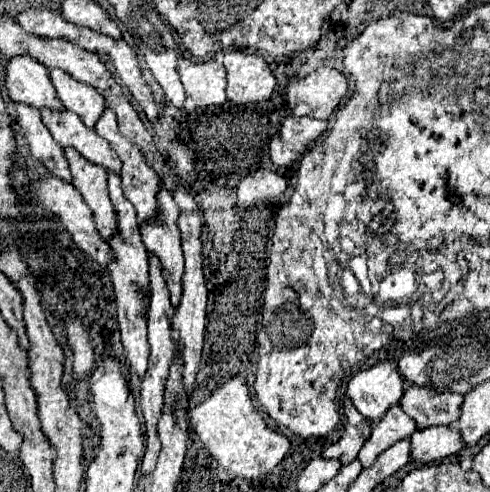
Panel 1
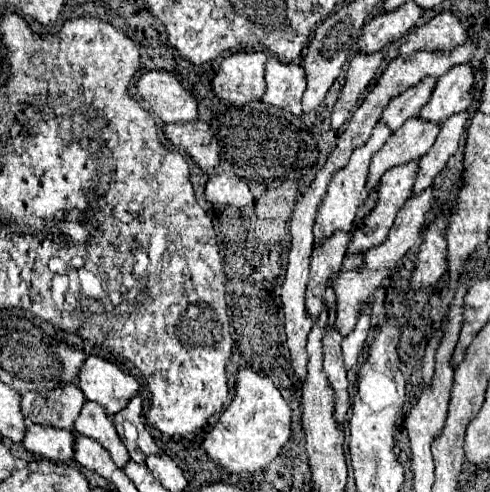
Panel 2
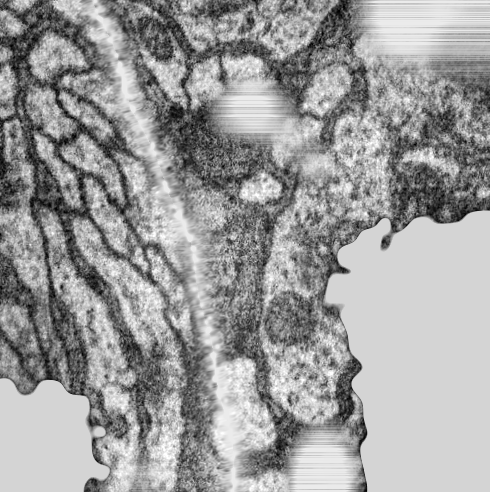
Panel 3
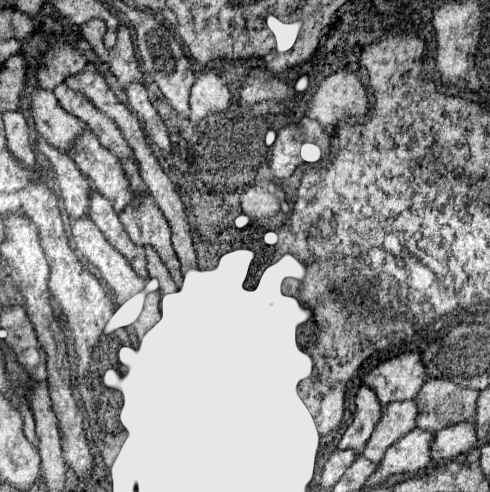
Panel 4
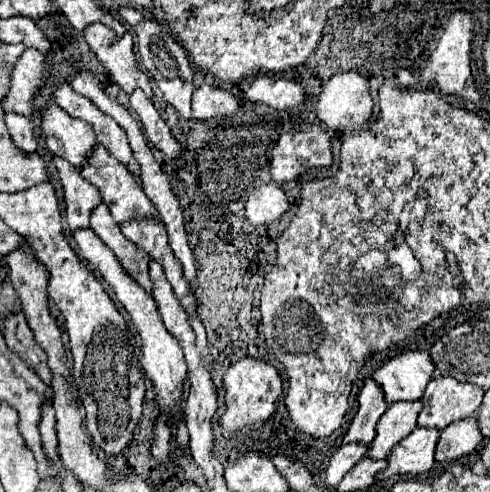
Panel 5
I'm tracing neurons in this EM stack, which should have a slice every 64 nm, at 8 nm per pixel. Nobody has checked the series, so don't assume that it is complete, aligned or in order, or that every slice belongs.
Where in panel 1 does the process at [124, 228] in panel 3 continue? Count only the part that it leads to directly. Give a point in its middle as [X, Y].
[92, 182]

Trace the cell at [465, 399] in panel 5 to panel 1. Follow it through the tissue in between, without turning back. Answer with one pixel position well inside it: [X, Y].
[429, 409]

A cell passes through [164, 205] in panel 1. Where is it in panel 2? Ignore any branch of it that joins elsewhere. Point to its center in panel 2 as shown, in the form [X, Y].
[324, 263]

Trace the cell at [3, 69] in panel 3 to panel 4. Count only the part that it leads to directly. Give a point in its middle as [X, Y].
[10, 83]

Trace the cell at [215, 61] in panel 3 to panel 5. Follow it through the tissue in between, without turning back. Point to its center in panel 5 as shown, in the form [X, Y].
[208, 102]

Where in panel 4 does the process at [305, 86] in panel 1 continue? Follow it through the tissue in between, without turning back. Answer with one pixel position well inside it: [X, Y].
[342, 95]

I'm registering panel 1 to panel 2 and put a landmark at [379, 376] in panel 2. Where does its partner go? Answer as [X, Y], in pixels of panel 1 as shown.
[110, 376]

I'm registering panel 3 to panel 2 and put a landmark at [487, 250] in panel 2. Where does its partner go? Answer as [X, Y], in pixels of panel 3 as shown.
[4, 257]

